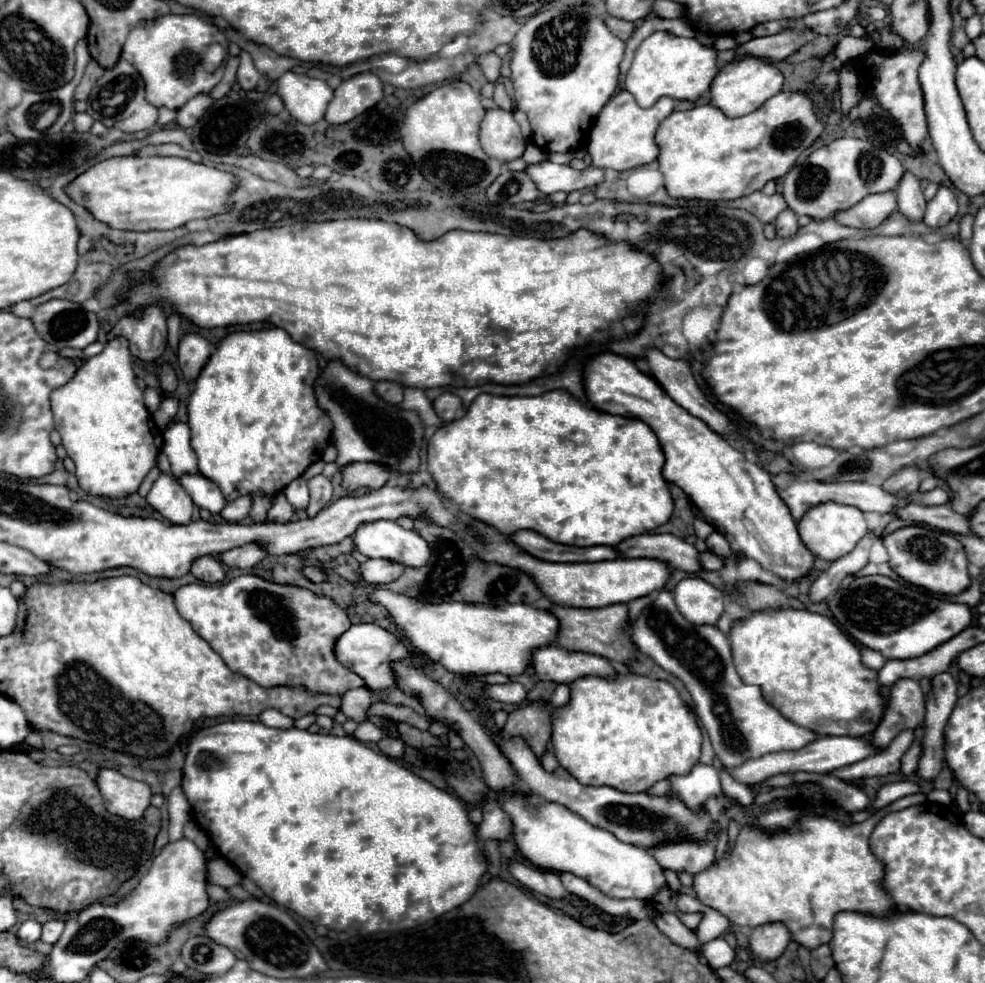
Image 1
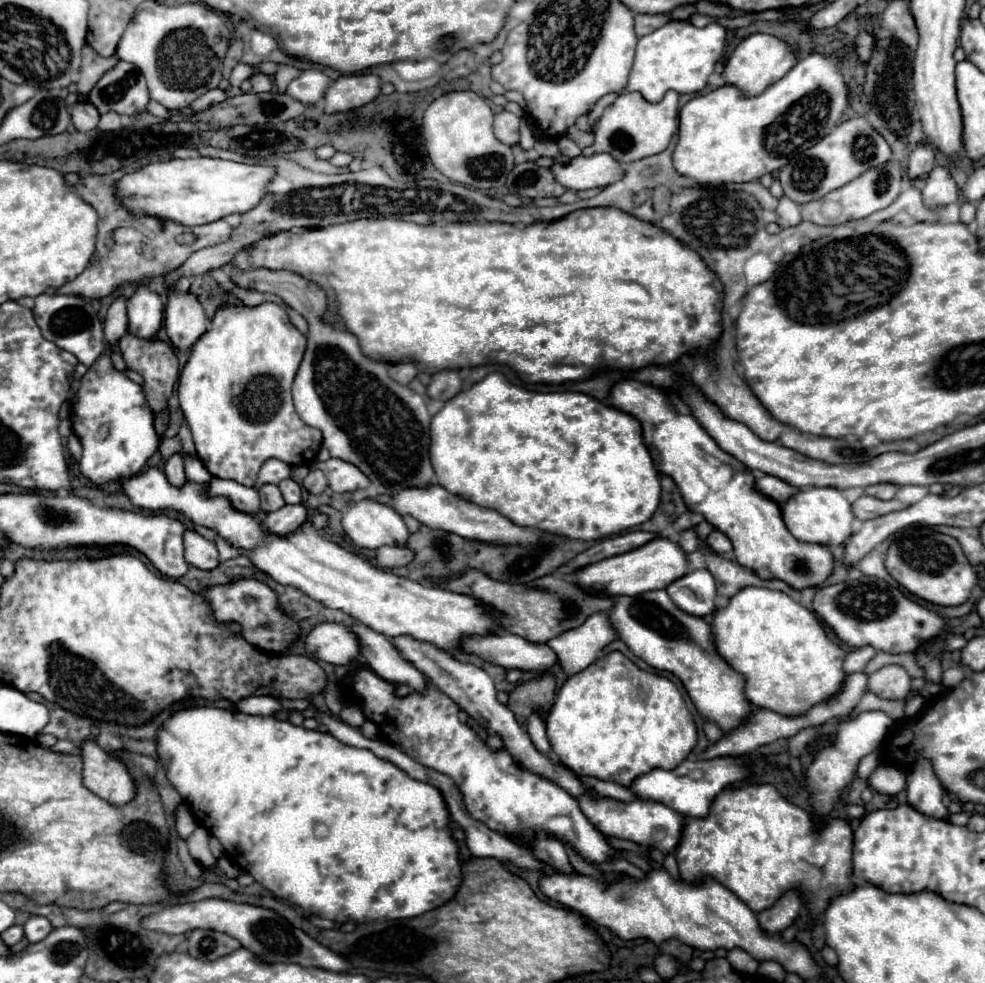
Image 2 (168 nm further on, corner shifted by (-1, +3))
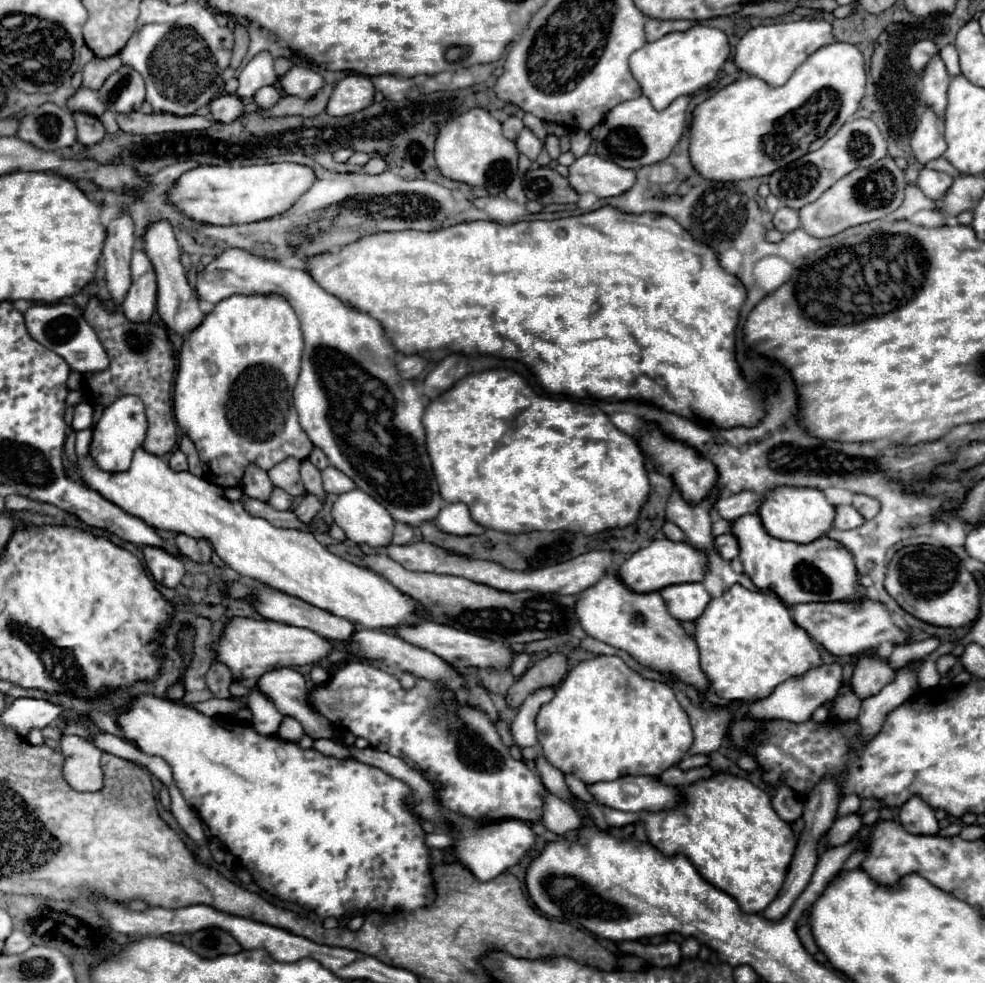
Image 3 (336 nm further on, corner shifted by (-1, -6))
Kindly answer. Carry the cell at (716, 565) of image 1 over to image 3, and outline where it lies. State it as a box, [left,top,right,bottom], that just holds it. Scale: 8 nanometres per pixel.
[663,522,687,542]

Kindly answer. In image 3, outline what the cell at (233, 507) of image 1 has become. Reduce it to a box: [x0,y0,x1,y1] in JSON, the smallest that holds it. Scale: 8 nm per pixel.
[267,458,307,496]

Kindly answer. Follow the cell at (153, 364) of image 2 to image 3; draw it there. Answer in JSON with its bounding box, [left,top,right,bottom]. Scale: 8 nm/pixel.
[83,298,177,456]

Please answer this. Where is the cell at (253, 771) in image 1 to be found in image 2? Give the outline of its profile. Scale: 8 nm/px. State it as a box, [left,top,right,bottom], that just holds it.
[157,707,461,923]

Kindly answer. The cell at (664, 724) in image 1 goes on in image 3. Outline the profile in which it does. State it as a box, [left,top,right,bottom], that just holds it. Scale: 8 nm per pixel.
[537,656,693,784]

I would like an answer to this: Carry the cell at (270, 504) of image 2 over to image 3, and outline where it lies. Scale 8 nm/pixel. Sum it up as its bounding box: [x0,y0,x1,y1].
[243,466,273,502]

